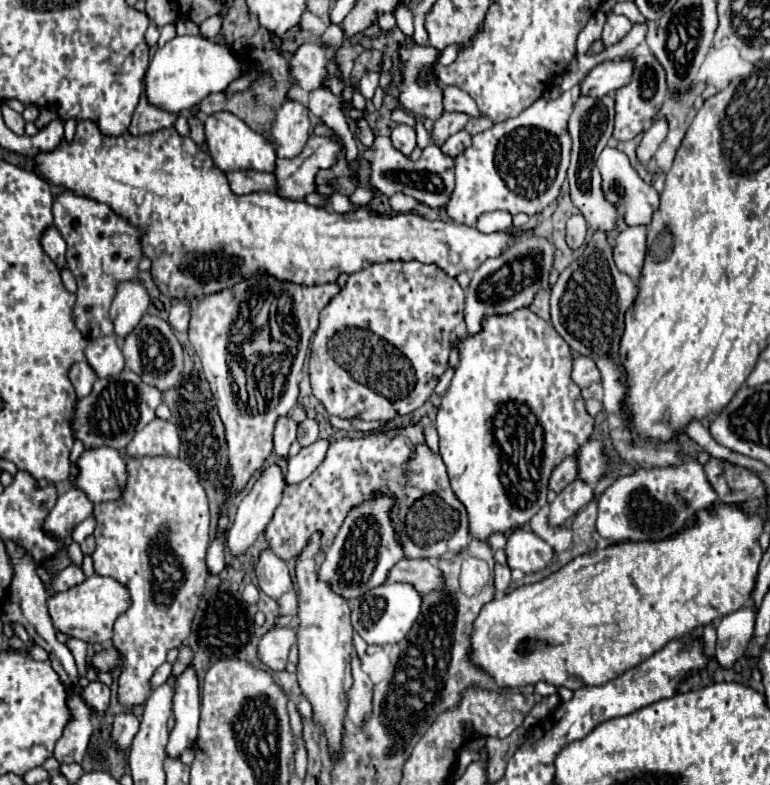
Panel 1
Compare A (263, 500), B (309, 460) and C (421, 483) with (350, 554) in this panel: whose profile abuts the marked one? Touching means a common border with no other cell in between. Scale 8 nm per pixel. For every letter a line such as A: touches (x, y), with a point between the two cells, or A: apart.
A: apart
B: apart
C: touches (390, 516)

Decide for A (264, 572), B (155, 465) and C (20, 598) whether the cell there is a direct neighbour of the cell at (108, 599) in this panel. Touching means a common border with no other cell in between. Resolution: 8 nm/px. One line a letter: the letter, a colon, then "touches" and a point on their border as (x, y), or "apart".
A: apart
B: touches (128, 599)
C: touches (48, 613)

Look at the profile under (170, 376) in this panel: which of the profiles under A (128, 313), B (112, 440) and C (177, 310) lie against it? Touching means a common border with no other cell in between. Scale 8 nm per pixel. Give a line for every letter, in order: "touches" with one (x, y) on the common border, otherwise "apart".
A: touches (135, 326)
B: touches (143, 379)
C: touches (171, 326)

